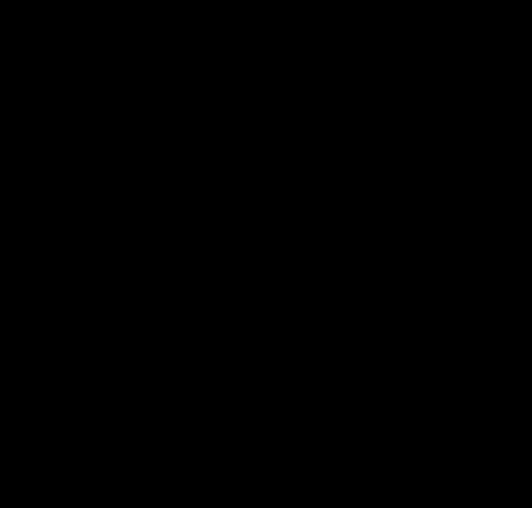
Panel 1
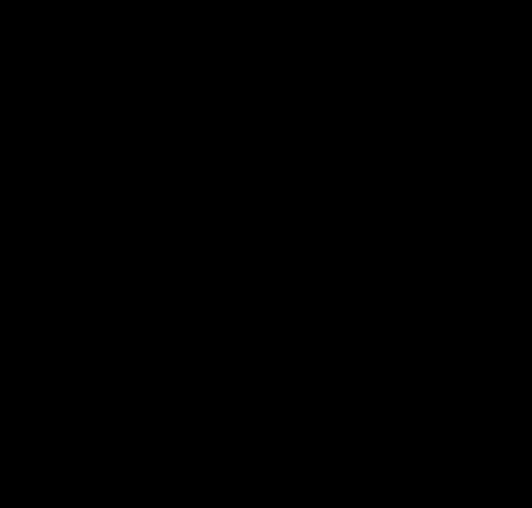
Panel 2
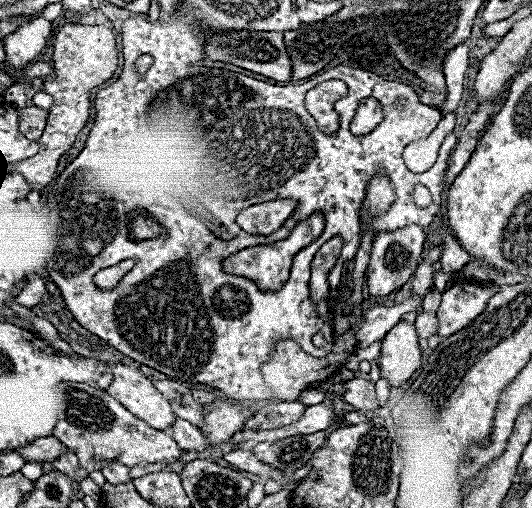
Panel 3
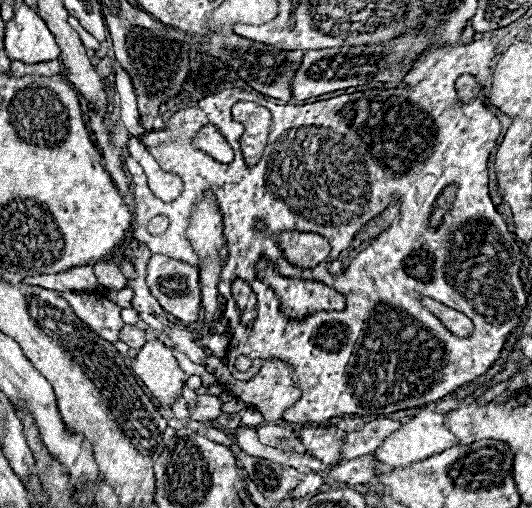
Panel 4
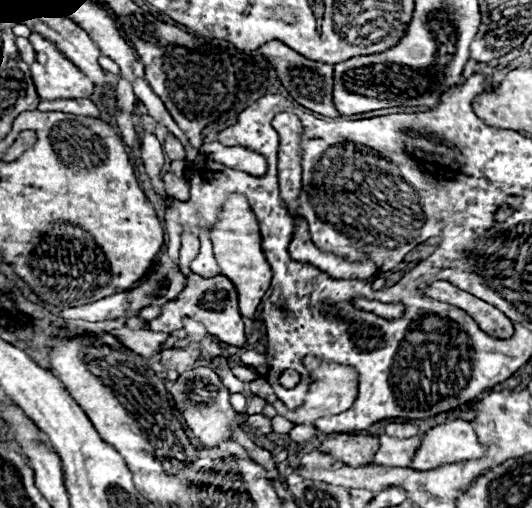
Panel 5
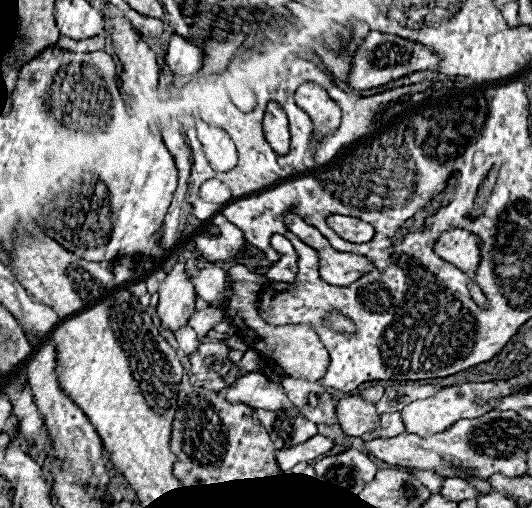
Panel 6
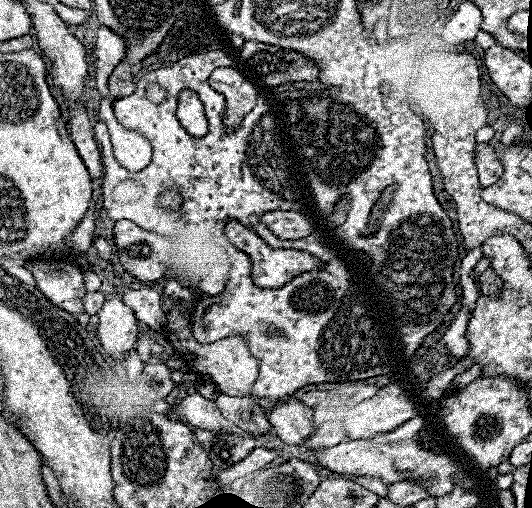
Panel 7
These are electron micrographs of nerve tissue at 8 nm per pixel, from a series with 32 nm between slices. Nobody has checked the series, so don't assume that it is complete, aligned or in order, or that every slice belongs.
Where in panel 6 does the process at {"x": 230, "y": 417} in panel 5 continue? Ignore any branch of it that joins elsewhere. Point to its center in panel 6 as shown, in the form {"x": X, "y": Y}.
{"x": 177, "y": 301}

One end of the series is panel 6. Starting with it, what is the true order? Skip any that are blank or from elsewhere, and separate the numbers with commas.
6, 7, 3, 4, 5

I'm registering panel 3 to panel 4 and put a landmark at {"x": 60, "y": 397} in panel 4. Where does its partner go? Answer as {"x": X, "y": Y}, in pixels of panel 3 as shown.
{"x": 491, "y": 401}

